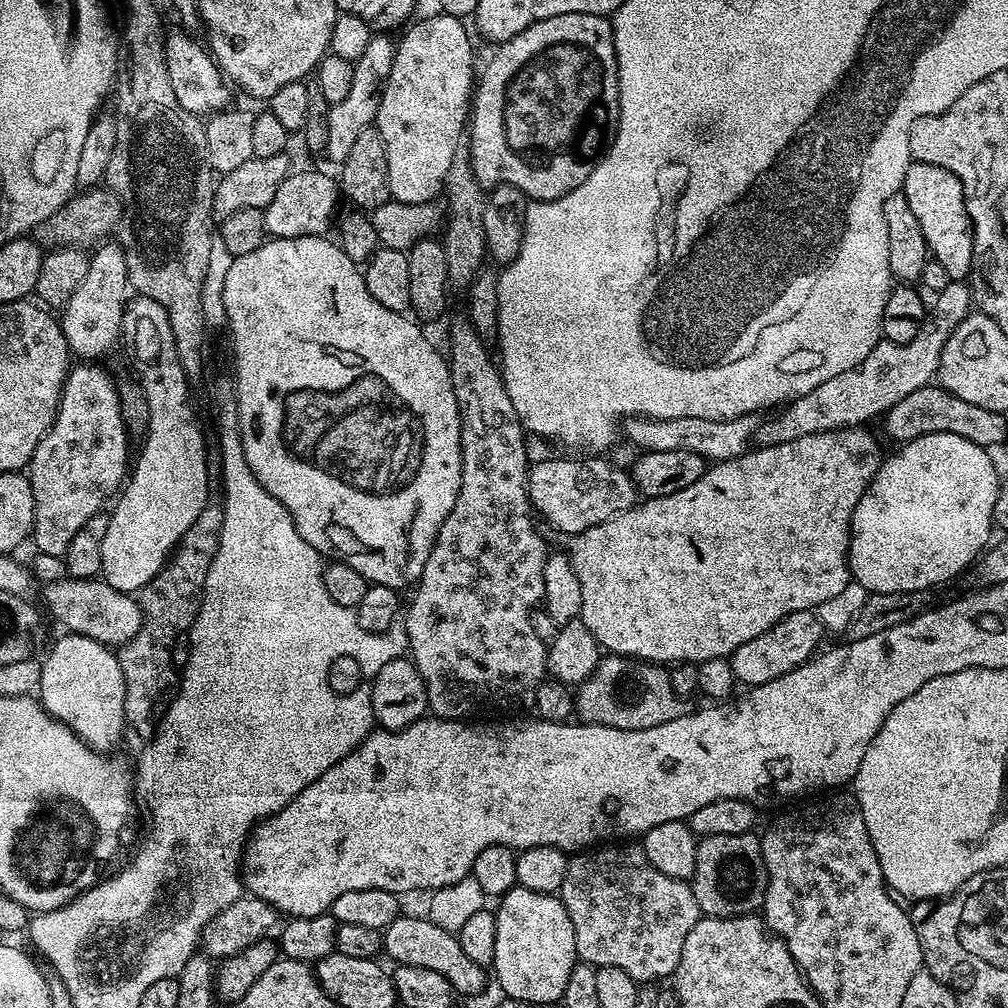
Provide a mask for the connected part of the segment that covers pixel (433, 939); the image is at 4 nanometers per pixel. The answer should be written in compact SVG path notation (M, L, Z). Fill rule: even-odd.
M401 914L396 921L383 929L382 952L389 956L396 964L410 966L426 966L426 970L435 970L450 982L453 993L460 996L476 996L484 988L485 965L473 962L469 955L464 953L459 939L453 933L442 930L442 926L434 926L423 915L407 916Z

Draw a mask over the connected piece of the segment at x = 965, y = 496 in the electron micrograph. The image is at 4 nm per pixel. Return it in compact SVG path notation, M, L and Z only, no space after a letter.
M950 433L926 434L897 447L897 452L892 457L885 459L876 471L876 477L870 482L870 486L862 494L858 506L852 511L852 539L848 541L848 566L850 576L866 588L869 593L873 592L922 592L932 590L935 584L944 584L947 580L955 578L959 572L967 573L976 563L981 552L989 547L993 539L994 525L994 498L998 498L998 486L1000 485L1001 473L996 472L996 464L992 461L993 454L987 447L975 445L965 438Z

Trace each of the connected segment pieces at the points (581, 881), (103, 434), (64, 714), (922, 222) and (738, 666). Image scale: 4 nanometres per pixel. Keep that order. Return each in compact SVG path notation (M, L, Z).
M596 846L581 851L573 855L566 866L566 878L562 878L558 898L564 903L574 926L576 955L583 963L596 968L618 966L638 982L656 982L652 980L671 977L682 958L682 942L686 942L686 934L690 934L702 919L691 883L662 874L648 861L643 847L612 847L616 846Z
M80 362L77 364L80 365L77 368L75 365L69 371L67 380L64 381L64 393L60 395L60 406L56 409L56 418L53 420L47 434L42 438L42 442L38 442L38 446L32 455L32 460L26 469L26 475L34 494L34 522L32 523L31 543L36 543L36 546L34 546L36 552L54 554L55 556L63 556L67 552L74 534L78 534L78 530L82 530L82 526L86 526L86 522L90 522L90 518L94 518L96 513L105 507L104 503L107 502L108 496L113 495L112 497L115 497L121 491L122 485L130 472L130 456L128 460L128 435L130 435L130 429L124 419L124 411L120 408L118 384L112 381L112 376L106 369L99 368L99 363Z
M64 634L64 637L53 646L48 652L48 657L43 657L40 665L40 686L38 689L38 699L44 708L55 720L60 720L64 724L68 725L77 736L80 737L84 743L89 744L90 747L97 750L112 750L116 743L120 740L120 735L123 734L124 728L126 732L126 721L124 719L124 703L126 702L126 686L124 685L122 666L120 665L117 653L113 651L109 645L99 644L94 642L94 638L86 638L85 636L78 636L75 634Z
M909 164L906 178L902 185L906 202L910 202L910 211L918 218L918 226L922 226L922 234L926 238L931 259L940 263L942 271L952 282L960 282L964 275L973 271L972 263L972 223L966 210L962 182L950 170L942 166L929 164Z
M815 611L795 612L784 620L779 620L770 630L758 634L758 638L750 638L750 642L742 642L738 650L730 657L732 669L737 681L744 686L755 686L774 682L774 678L782 678L799 668L807 660L817 655L820 639L825 638L826 631Z

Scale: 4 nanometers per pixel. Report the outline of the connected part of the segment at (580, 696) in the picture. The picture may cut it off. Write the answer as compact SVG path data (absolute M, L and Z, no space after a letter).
M608 654L601 659L599 666L583 680L574 692L574 712L582 724L601 724L618 730L646 730L650 726L658 726L670 722L674 718L685 715L685 697L680 696L672 685L672 678L667 667L656 662L637 660L630 656Z

